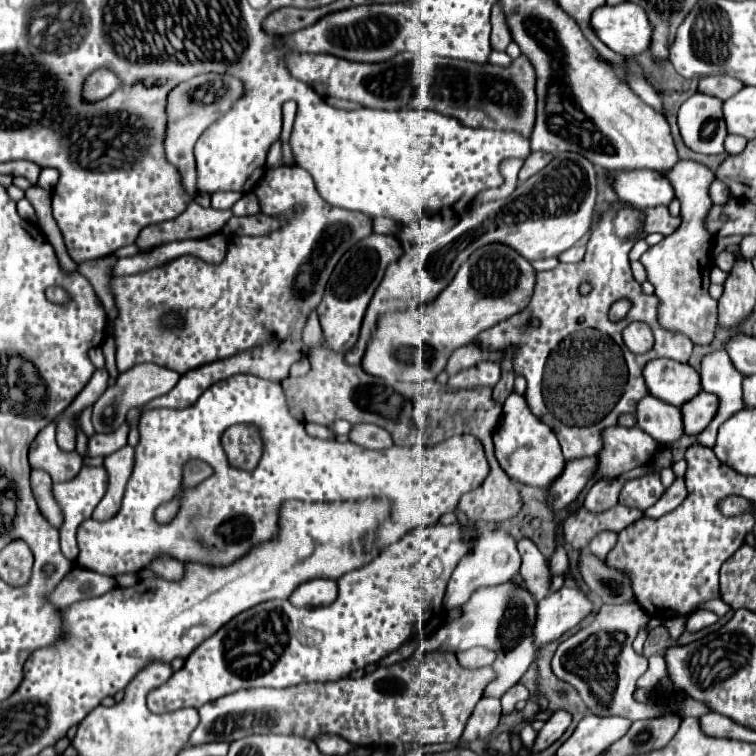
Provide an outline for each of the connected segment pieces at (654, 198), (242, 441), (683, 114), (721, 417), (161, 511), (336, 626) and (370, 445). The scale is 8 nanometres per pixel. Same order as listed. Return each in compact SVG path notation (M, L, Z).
M613 171L609 183L623 201L641 209L669 205L675 199L669 179L655 171Z
M233 425L223 433L221 441L231 465L247 471L257 467L263 455L263 441L255 425Z
M691 95L677 113L681 137L685 145L697 153L723 153L727 125L723 119L723 101L711 95Z
M715 351L715 353L709 353L707 357L703 357L699 375L701 375L703 391L715 393L721 401L719 411L717 411L715 419L711 421L711 425L695 439L695 443L713 449L717 427L723 421L727 421L733 413L741 411L745 407L743 399L741 399L743 375L739 371L735 371L735 365L731 363L731 359L725 351Z
M171 501L171 503L161 505L157 509L157 521L171 521L173 515L175 515L175 511L177 511L177 505L179 505L177 501Z
M455 521L455 525L441 525L435 523L431 527L417 527L407 533L395 547L387 547L381 555L377 555L371 563L361 569L353 569L337 579L339 595L331 605L301 609L291 605L287 599L273 599L253 609L243 611L227 625L223 625L215 635L207 637L187 659L185 665L175 671L163 685L155 687L147 695L147 705L153 713L177 711L181 707L195 707L215 701L223 695L235 693L239 689L253 689L253 687L291 687L299 683L327 683L347 677L355 669L363 669L371 663L381 661L389 653L397 651L413 633L413 627L419 619L423 619L425 609L435 603L437 599L443 605L445 589L451 579L453 569L457 567L459 559L467 555L473 547L473 539L477 539L477 529L469 525L467 529Z
M361 423L361 425L353 425L351 433L349 433L349 439L365 449L371 449L371 451L381 451L381 449L387 449L393 445L393 439L391 435L379 427L379 425L367 425L367 423Z

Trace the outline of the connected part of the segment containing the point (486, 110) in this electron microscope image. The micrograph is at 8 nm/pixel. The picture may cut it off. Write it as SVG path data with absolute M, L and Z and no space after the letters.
M521 55L509 67L477 65L459 59L435 59L435 77L431 83L431 109L461 119L471 127L511 129L523 135L531 135L535 123L535 69L531 61Z

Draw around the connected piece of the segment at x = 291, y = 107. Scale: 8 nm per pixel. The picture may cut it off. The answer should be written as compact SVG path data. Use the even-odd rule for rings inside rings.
M287 101L283 103L283 133L281 137L289 137L291 135L291 127L293 127L293 119L295 119L295 101Z

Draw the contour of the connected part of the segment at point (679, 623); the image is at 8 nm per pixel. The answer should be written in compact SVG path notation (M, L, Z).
M675 617L675 619L671 619L671 621L665 621L665 627L669 629L673 641L677 641L679 635L683 633L683 629L685 629L685 621L683 621L683 619L685 619L685 617Z

